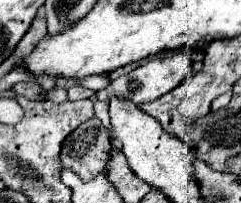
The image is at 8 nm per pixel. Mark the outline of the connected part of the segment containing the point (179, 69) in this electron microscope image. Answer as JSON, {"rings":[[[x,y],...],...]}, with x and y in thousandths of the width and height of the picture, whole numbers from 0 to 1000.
{"rings":[[[726,251],[718,271],[701,281],[651,281],[651,291],[627,291],[610,310],[593,310],[585,330],[552,340],[544,360],[477,389],[444,438],[394,458],[402,488],[419,498],[452,498],[461,478],[502,478],[502,488],[535,488],[552,498],[560,517],[585,517],[585,507],[618,507],[635,488],[660,488],[668,468],[701,458],[718,429],[734,429],[751,399],[768,399],[784,369],[797,369],[797,296],[780,261],[763,251]]]}

